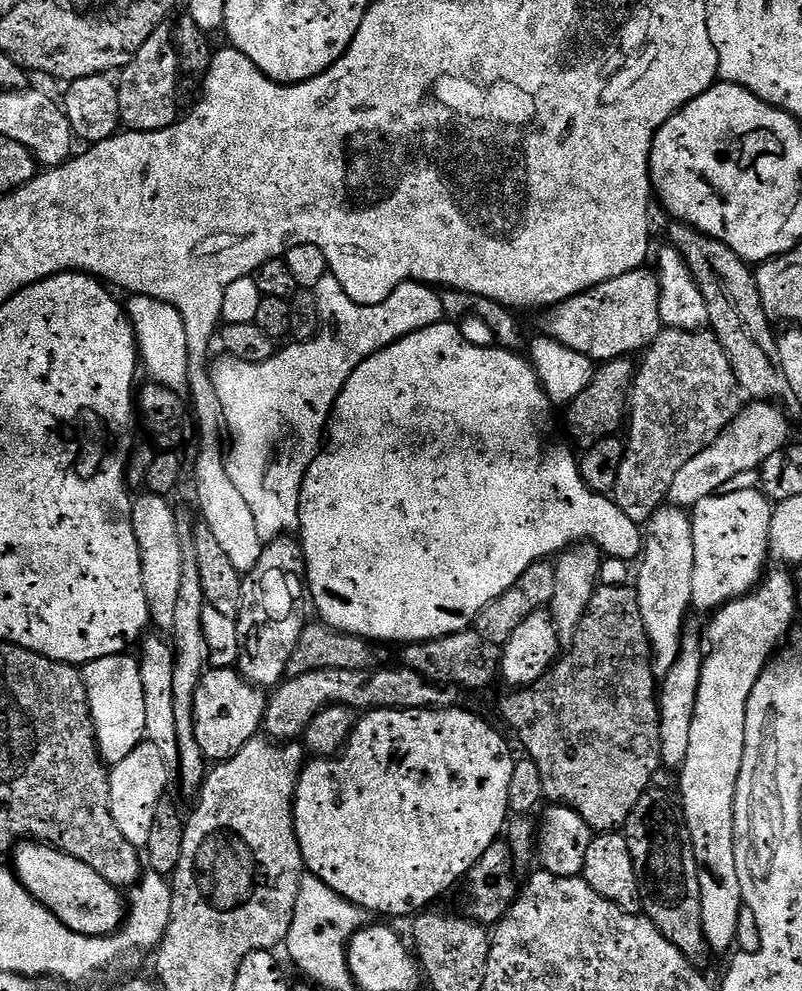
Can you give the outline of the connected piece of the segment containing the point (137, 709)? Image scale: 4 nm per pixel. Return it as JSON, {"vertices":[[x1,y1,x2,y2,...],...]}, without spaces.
{"vertices":[[132,654,107,656,83,665,82,671,100,756,105,764,114,766,146,740,146,697,142,694,140,661]]}

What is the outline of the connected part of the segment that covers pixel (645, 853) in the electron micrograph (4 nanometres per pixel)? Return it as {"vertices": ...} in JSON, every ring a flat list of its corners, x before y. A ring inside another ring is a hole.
{"vertices":[[659,786,649,788,642,794,642,798,638,798,638,806,634,806,627,824,622,829,622,834,628,840,630,854,639,865,643,915,652,920,654,926,662,930,664,937,674,942,674,946,678,946,678,950,682,950,682,954,693,966,701,970,707,969,710,949,702,930,702,898,696,877,696,855,690,838,690,830,684,823,684,810,679,799,673,793,671,796,666,789,659,788]]}

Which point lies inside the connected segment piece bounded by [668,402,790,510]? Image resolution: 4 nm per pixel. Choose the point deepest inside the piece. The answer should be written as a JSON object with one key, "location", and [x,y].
{"location":[757,430]}

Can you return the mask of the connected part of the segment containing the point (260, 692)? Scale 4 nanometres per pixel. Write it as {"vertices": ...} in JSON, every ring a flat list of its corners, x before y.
{"vertices":[[235,667,205,671,194,694,194,738,202,746,205,760,223,762,234,758,263,729,267,709,265,689,256,687]]}

